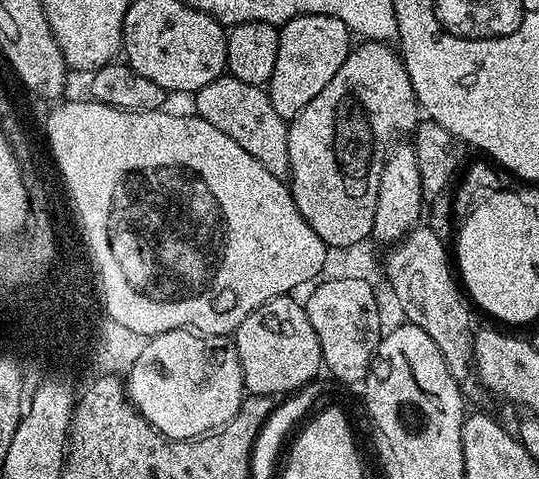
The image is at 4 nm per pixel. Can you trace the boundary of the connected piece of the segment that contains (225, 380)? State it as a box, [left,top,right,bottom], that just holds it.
[124,328,244,440]

